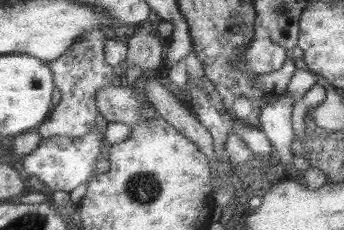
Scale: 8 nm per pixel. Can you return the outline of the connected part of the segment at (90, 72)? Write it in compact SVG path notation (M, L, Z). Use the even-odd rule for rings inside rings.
M94 29L91 33L82 35L75 45L68 49L66 55L49 63L62 98L50 118L38 129L41 139L57 136L85 138L95 129L99 117L99 91L122 82L119 69L106 60L106 41L110 34L111 32L105 30Z

